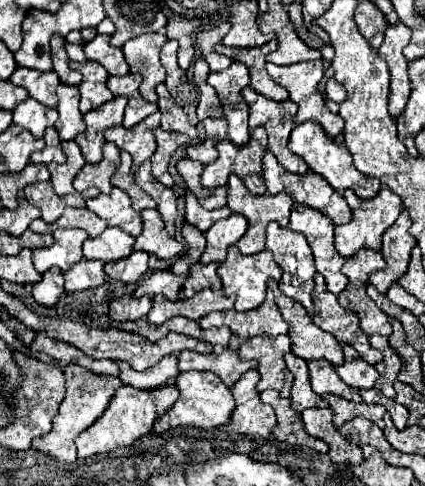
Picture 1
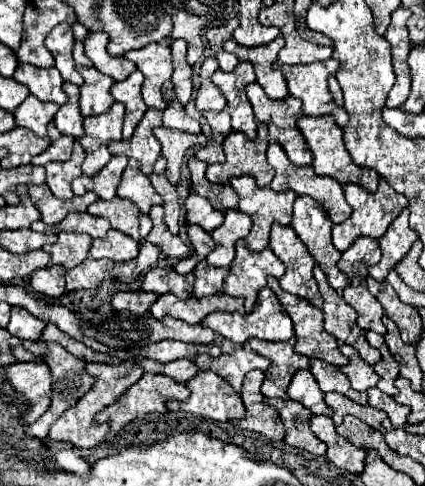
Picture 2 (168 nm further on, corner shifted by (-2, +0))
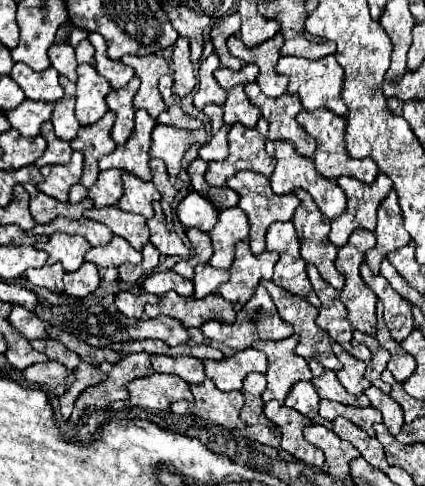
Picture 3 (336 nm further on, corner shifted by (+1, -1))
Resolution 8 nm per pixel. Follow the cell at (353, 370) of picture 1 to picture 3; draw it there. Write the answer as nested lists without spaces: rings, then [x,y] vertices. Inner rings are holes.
[[[348,356],[346,360],[340,360],[342,362],[342,370],[336,372],[340,384],[350,392],[350,394],[362,394],[366,388],[370,388],[372,384],[364,378],[364,370],[366,370],[366,364],[362,360],[356,360],[354,356]]]

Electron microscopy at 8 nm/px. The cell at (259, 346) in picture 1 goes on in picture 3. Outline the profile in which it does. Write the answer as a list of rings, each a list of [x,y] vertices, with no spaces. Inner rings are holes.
[[[290,336],[286,340],[278,340],[278,342],[254,342],[252,348],[262,350],[268,356],[268,386],[266,392],[262,394],[264,402],[276,400],[280,404],[284,404],[290,388],[300,382],[300,380],[312,380],[308,362],[304,358],[300,358],[294,348],[298,344],[298,336]]]

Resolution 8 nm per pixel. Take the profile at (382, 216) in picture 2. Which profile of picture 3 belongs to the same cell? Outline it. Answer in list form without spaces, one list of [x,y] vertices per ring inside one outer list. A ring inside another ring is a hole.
[[[378,172],[376,180],[372,184],[358,182],[356,178],[340,176],[336,178],[336,184],[346,192],[348,196],[348,206],[342,216],[332,220],[332,230],[330,230],[330,242],[334,246],[344,246],[350,238],[350,234],[356,228],[366,228],[374,230],[376,226],[376,210],[382,202],[382,198],[388,196],[392,190],[392,180]]]

